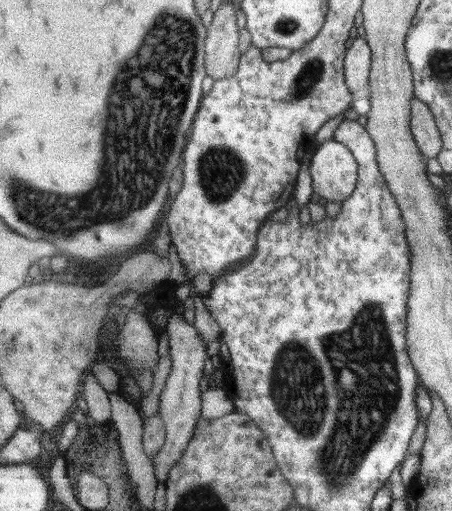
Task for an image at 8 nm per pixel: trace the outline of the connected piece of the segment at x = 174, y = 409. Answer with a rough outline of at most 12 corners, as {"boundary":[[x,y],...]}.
{"boundary":[[183,314],[167,319],[171,370],[159,396],[166,442],[159,482],[182,458],[201,417],[207,344]]}

